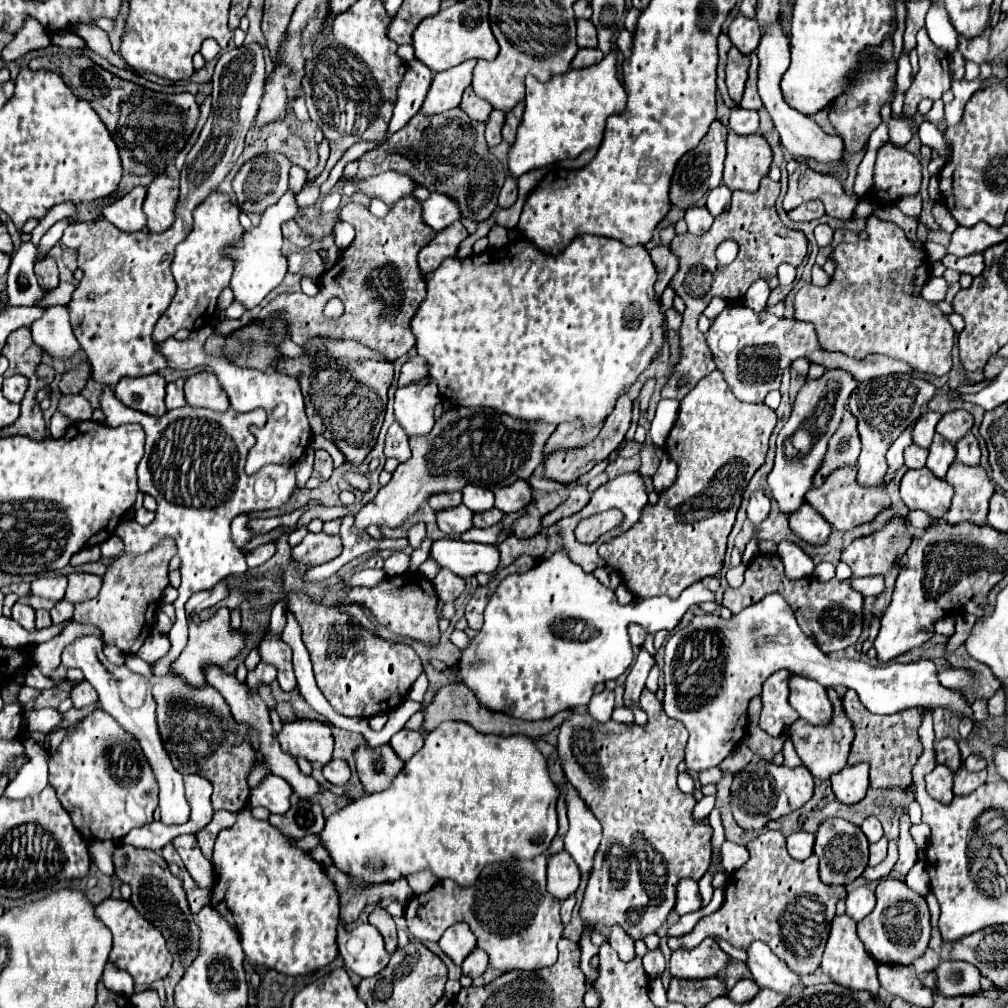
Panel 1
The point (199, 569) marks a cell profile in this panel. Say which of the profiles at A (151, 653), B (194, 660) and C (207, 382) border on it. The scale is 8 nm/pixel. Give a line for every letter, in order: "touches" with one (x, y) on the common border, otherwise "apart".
A: touches (166, 652)
B: touches (183, 647)
C: touches (207, 408)

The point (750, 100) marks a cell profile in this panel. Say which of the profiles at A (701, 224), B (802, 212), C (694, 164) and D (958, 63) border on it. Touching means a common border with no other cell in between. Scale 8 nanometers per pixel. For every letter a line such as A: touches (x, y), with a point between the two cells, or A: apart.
A: apart
B: apart
C: apart
D: apart

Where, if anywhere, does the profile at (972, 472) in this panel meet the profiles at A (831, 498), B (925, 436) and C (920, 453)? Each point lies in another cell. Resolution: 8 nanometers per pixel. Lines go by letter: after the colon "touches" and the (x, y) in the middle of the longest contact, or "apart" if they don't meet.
A: apart
B: apart
C: apart

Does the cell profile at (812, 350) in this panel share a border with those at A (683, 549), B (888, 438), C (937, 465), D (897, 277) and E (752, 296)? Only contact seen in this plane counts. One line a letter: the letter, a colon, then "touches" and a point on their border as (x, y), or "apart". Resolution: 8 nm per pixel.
A: touches (732, 390)
B: touches (885, 375)
C: apart
D: touches (849, 355)
E: touches (751, 308)

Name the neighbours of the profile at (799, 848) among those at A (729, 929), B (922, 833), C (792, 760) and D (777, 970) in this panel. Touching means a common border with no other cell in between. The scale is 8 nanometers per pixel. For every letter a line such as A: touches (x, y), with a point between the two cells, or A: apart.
A: touches (793, 857)
B: apart
C: apart
D: apart

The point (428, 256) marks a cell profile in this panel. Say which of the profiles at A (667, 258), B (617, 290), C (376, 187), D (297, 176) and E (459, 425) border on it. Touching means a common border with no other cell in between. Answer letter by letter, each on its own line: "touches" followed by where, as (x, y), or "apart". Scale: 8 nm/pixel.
A: apart
B: touches (439, 265)
C: apart
D: apart
E: apart

